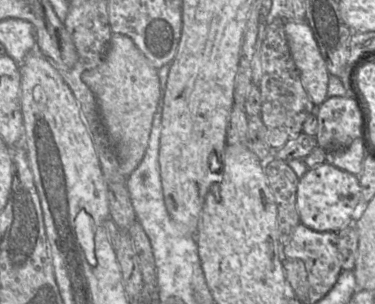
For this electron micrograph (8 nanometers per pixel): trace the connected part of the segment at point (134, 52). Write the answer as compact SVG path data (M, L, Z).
M113 34L102 63L83 74L95 95L102 125L116 151L121 172L129 176L147 149L153 117L161 98L158 69L152 66L131 38Z

